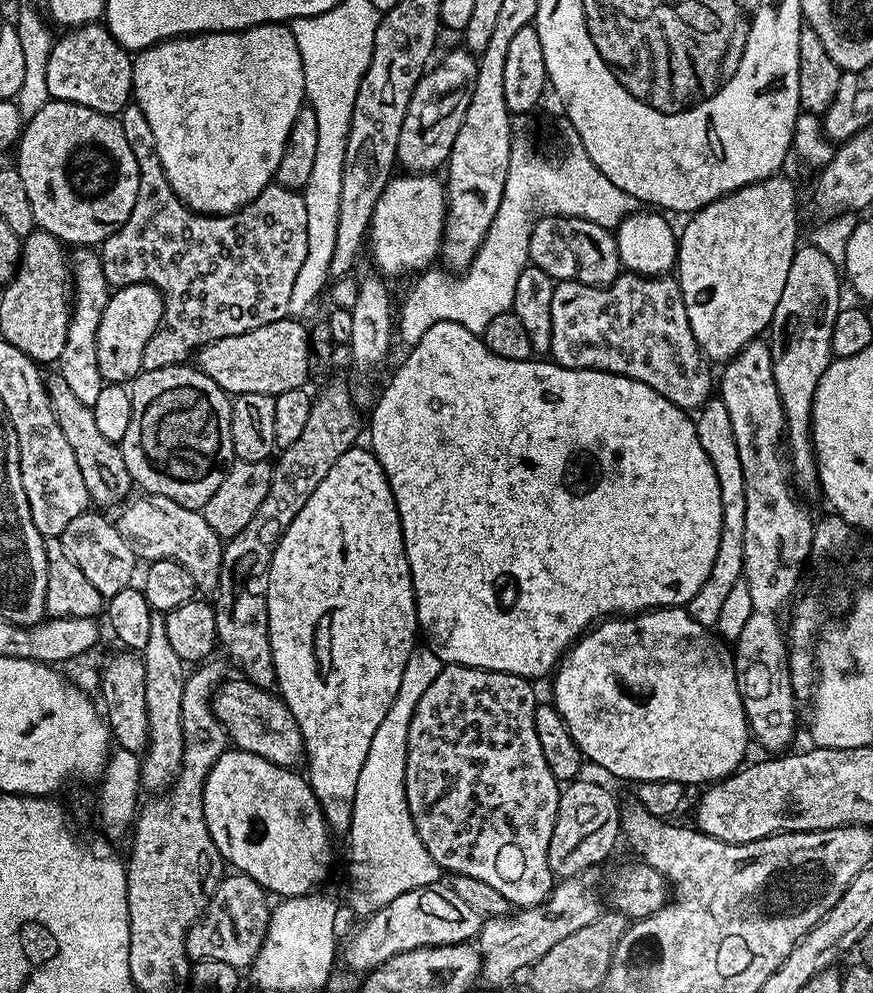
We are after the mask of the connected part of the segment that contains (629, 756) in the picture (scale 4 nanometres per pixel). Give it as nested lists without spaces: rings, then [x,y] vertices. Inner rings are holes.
[[[665,606],[623,618],[605,618],[599,621],[568,649],[566,655],[556,665],[551,680],[551,703],[556,705],[558,714],[562,714],[562,722],[566,722],[585,761],[589,765],[597,764],[602,771],[609,772],[620,780],[632,780],[631,782],[673,780],[685,786],[691,786],[691,784],[704,786],[709,782],[723,780],[724,777],[732,775],[745,763],[744,751],[747,750],[748,744],[750,745],[750,733],[748,719],[742,710],[742,698],[738,694],[738,682],[734,674],[734,662],[729,645],[723,639],[713,635],[709,629],[694,622],[694,618],[690,618],[687,607]]]

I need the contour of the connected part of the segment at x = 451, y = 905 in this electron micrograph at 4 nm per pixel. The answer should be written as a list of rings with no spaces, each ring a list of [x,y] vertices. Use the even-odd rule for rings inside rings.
[[[437,882],[398,894],[394,902],[386,902],[382,910],[373,912],[361,924],[364,925],[349,938],[348,945],[343,945],[342,960],[359,974],[368,974],[399,952],[475,941],[480,935],[482,913],[461,902],[447,883]]]

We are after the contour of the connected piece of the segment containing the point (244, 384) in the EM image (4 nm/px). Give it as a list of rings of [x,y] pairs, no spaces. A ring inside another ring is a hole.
[[[285,318],[278,322],[270,322],[250,330],[246,334],[238,334],[230,338],[218,338],[214,342],[205,344],[194,356],[195,367],[205,372],[215,384],[226,393],[239,394],[249,392],[250,394],[266,394],[277,396],[286,390],[305,387],[309,382],[308,371],[312,368],[314,353],[310,343],[310,332],[306,327],[299,324],[299,319]]]

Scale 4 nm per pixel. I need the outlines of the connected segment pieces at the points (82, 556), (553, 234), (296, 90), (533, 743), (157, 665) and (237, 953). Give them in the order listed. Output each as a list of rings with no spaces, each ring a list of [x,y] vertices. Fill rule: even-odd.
[[[96,510],[82,513],[70,522],[70,526],[66,526],[66,530],[62,530],[59,537],[62,550],[70,554],[70,562],[74,562],[74,566],[78,566],[78,570],[82,570],[82,574],[86,574],[86,578],[107,598],[133,583],[132,575],[136,572],[138,561],[130,546],[126,546],[126,538],[118,534],[115,523],[98,513]]]
[[[544,216],[532,228],[529,261],[546,270],[553,281],[578,281],[584,285],[604,287],[617,279],[622,272],[615,233],[597,223],[568,216]]]
[[[287,23],[259,24],[247,32],[205,32],[195,36],[175,36],[172,40],[162,40],[158,44],[150,45],[146,54],[135,57],[132,69],[132,94],[134,103],[140,107],[142,114],[146,114],[150,134],[154,134],[156,153],[174,194],[178,194],[180,201],[196,212],[222,216],[225,212],[237,212],[251,200],[258,198],[258,194],[262,194],[262,190],[273,183],[278,162],[282,158],[282,146],[286,146],[286,138],[290,138],[294,118],[298,118],[301,108],[306,104],[302,54],[298,54],[298,42],[294,42],[294,34]]]
[[[444,664],[438,678],[426,686],[426,694],[418,698],[414,706],[414,718],[410,718],[408,727],[408,741],[406,742],[406,802],[410,806],[410,818],[414,822],[414,830],[418,830],[418,838],[422,838],[422,846],[434,858],[434,862],[445,873],[452,876],[474,878],[478,882],[487,882],[494,886],[502,898],[506,898],[509,905],[517,909],[534,907],[542,903],[551,894],[554,877],[550,870],[548,855],[550,854],[550,834],[554,834],[554,822],[558,814],[561,785],[550,774],[550,766],[546,766],[546,757],[542,755],[542,745],[538,742],[538,733],[534,730],[534,714],[538,697],[531,683],[523,676],[495,672],[485,668],[471,668],[461,664]]]
[[[164,616],[150,618],[150,638],[142,649],[146,670],[146,718],[150,718],[148,749],[140,760],[140,786],[148,794],[164,794],[171,788],[182,762],[182,690],[186,661],[174,654],[166,635]]]
[[[243,874],[225,875],[208,900],[207,912],[188,931],[186,950],[189,961],[230,962],[230,966],[241,970],[251,966],[266,938],[270,915],[267,899],[269,897],[264,889],[250,877]]]

